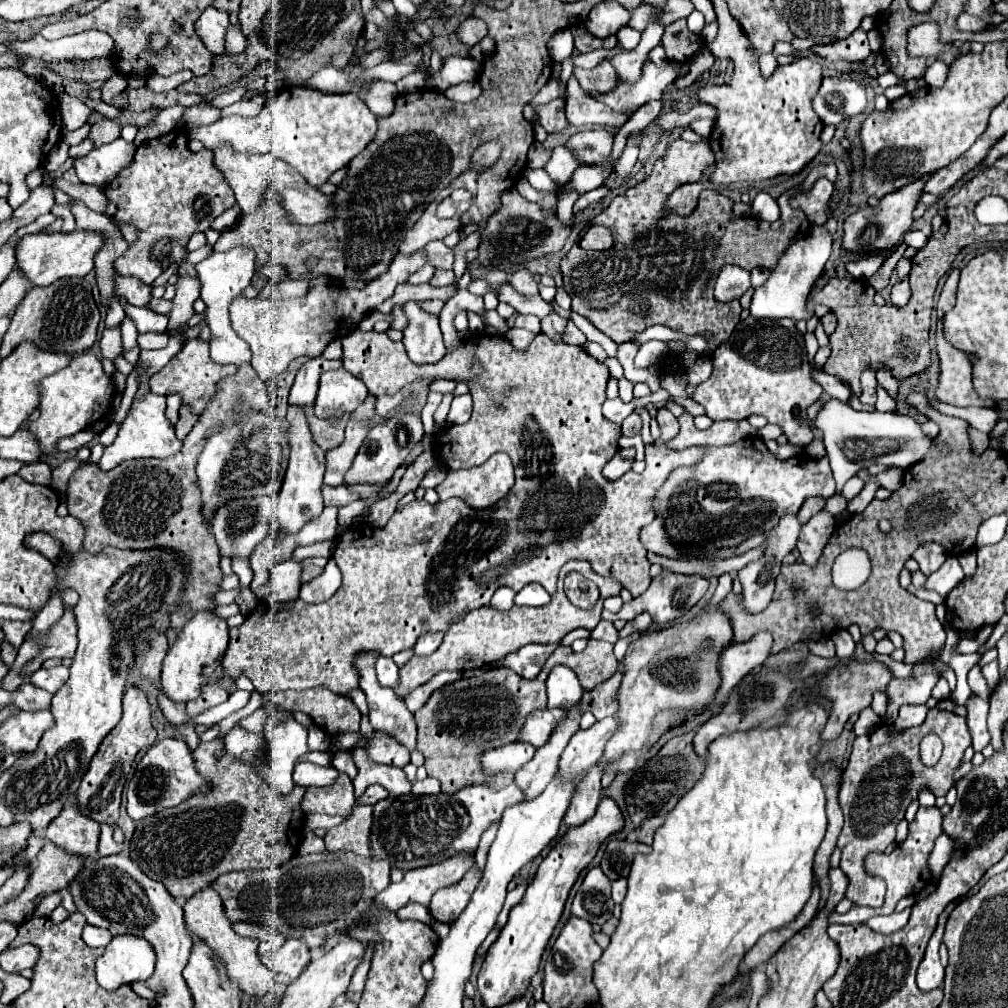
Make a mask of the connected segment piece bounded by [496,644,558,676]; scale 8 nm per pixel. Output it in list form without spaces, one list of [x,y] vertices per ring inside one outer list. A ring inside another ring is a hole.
[[[526,644],[524,648],[516,650],[514,654],[504,656],[496,664],[514,670],[520,676],[538,676],[542,670],[542,664],[548,660],[548,656],[556,648],[558,648],[558,644]]]

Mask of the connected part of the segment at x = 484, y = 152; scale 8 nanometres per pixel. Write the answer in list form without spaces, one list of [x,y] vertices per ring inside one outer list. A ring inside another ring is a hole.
[[[488,142],[488,144],[482,144],[482,146],[474,152],[472,164],[478,160],[482,166],[492,166],[492,164],[498,160],[500,150],[502,150],[502,146],[498,146],[498,142]]]

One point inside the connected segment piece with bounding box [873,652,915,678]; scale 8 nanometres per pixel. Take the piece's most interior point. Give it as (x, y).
(899, 669)

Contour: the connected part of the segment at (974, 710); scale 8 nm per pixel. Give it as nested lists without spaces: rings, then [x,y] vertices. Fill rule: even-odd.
[[[970,696],[966,700],[966,722],[968,730],[972,734],[972,746],[976,752],[982,752],[982,748],[990,742],[990,732],[986,726],[988,716],[988,700],[982,700],[978,696]]]

